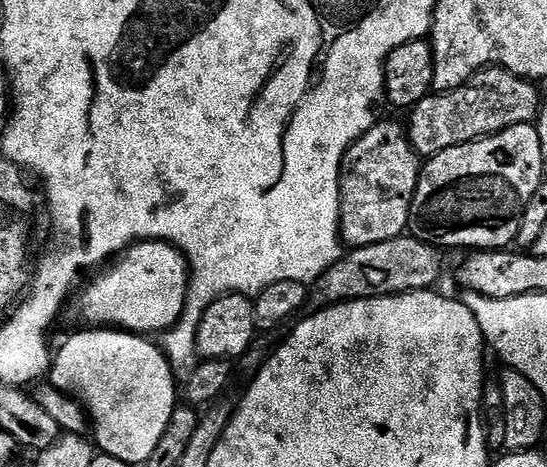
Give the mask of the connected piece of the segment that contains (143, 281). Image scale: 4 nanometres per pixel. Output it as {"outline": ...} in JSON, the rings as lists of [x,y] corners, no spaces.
{"outline":[[[138,241],[100,272],[88,286],[83,286],[84,294],[83,289],[79,294],[80,313],[89,326],[160,335],[178,324],[184,314],[190,288],[190,261],[179,245],[170,241]]]}

